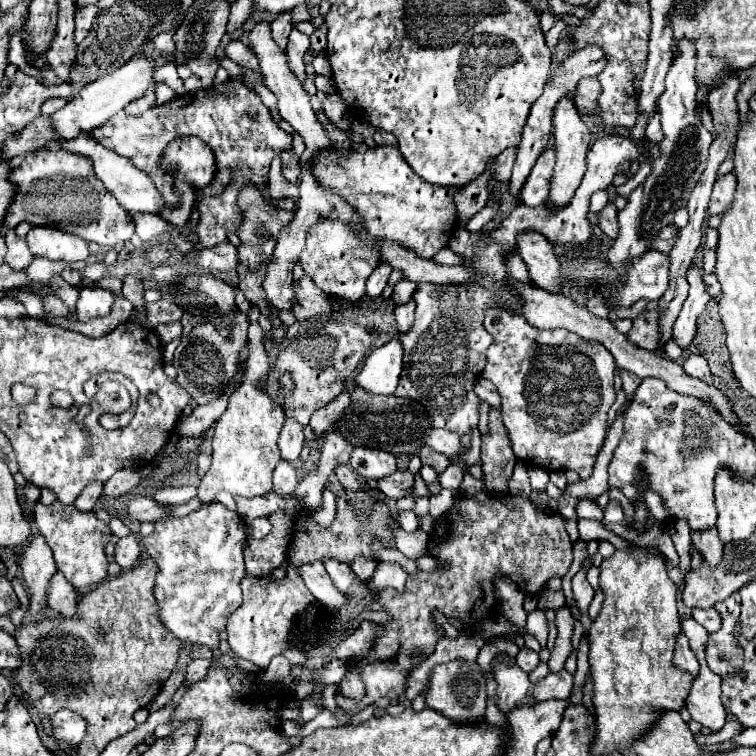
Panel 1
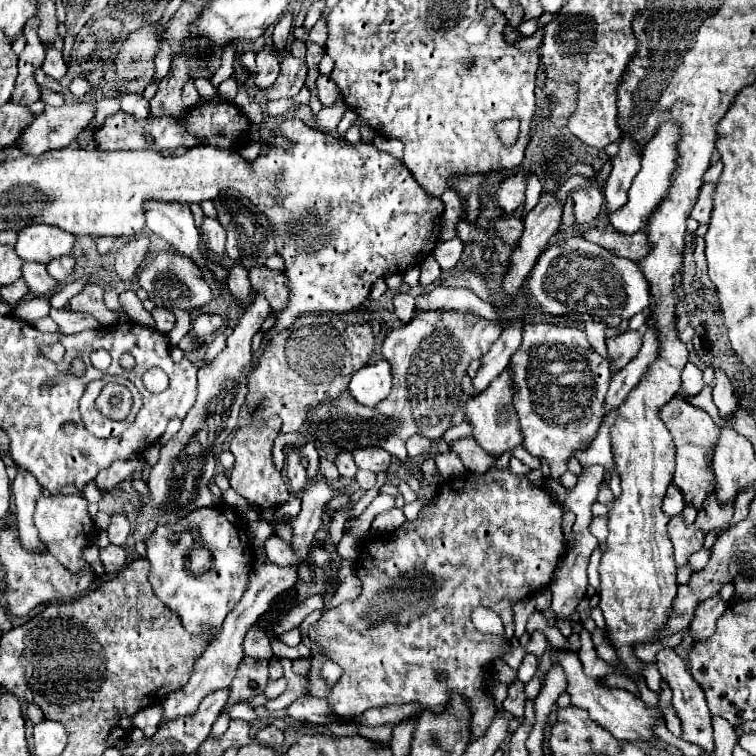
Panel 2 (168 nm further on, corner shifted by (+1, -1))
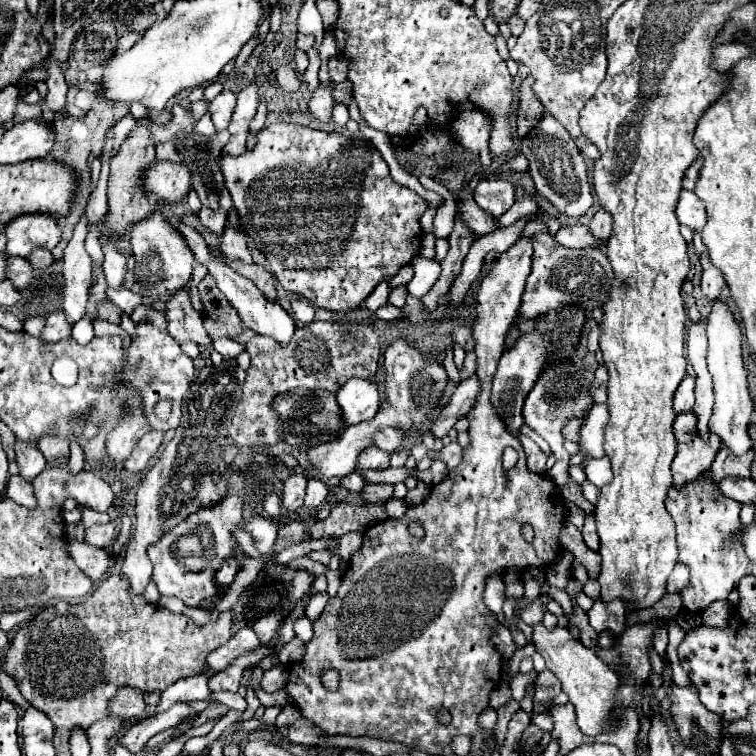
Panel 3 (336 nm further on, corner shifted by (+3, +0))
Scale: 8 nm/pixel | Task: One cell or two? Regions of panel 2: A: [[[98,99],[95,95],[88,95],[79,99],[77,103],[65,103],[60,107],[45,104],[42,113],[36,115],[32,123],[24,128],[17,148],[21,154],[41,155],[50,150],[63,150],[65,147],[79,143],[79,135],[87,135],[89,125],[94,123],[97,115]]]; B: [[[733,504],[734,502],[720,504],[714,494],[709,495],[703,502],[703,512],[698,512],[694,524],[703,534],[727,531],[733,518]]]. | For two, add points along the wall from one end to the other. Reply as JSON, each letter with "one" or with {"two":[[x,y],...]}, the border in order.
{"A":"one","B":"one"}

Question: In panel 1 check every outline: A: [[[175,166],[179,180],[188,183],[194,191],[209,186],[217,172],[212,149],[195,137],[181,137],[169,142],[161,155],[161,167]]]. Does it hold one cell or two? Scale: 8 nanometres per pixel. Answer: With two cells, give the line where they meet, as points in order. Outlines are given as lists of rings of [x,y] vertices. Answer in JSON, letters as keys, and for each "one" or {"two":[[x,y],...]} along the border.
{"A":"one"}

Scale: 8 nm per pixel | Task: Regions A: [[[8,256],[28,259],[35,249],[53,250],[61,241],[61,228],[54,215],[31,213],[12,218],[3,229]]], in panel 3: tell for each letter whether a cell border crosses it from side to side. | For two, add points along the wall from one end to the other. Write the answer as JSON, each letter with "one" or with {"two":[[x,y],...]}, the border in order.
{"A":"one"}

